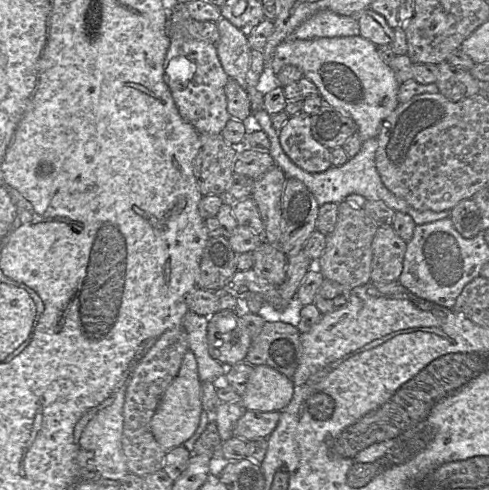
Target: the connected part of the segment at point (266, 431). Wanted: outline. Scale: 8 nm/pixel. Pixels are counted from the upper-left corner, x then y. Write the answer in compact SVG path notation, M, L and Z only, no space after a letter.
M245 411L236 422L233 435L245 441L268 438L276 428L280 412Z

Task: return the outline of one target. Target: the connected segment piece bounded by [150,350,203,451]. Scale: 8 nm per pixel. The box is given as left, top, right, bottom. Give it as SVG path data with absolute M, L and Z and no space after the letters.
M188 350L182 360L177 376L164 392L151 419L150 429L156 441L165 450L183 445L196 431L202 413L201 381L198 376L197 361L192 351Z

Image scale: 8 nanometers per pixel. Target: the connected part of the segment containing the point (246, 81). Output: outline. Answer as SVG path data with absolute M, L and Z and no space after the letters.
M225 18L216 22L219 40L216 50L225 73L246 89L247 85L257 86L260 75L250 69L250 53L247 36Z

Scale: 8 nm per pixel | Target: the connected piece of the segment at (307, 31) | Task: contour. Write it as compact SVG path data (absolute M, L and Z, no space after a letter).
M321 10L298 26L292 38L310 40L358 35L360 35L359 24L352 16L342 16L330 10Z

